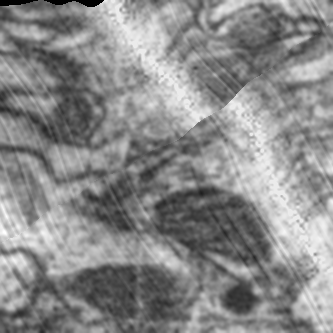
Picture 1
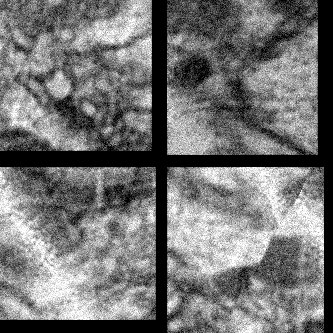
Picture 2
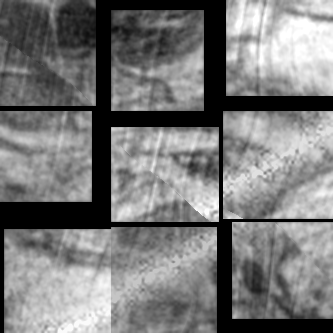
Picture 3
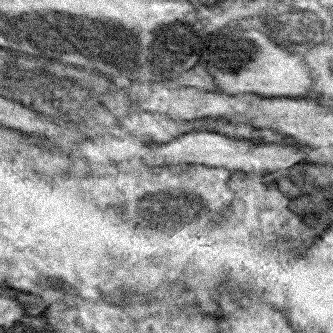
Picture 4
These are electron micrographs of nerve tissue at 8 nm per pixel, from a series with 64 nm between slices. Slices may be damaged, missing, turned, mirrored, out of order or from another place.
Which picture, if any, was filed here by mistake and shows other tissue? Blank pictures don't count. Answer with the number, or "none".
none

